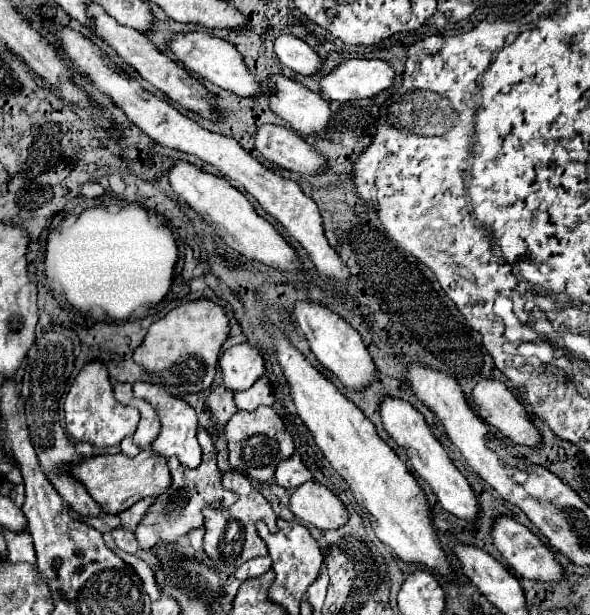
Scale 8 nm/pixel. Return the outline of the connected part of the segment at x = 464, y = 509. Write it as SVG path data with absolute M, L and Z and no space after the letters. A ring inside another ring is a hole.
M386 397L382 401L380 407L380 415L382 415L382 423L384 429L388 431L388 435L402 447L406 449L406 455L410 459L410 465L414 469L414 473L418 477L422 477L432 491L436 493L440 505L450 511L452 515L456 515L458 519L464 519L472 525L478 523L480 517L480 505L478 499L470 487L470 483L466 481L466 477L456 469L456 465L450 461L450 457L446 455L444 447L440 445L440 441L434 437L434 433L430 431L430 427L426 425L424 417L420 411L416 411L408 401L402 399L394 399L394 397Z

